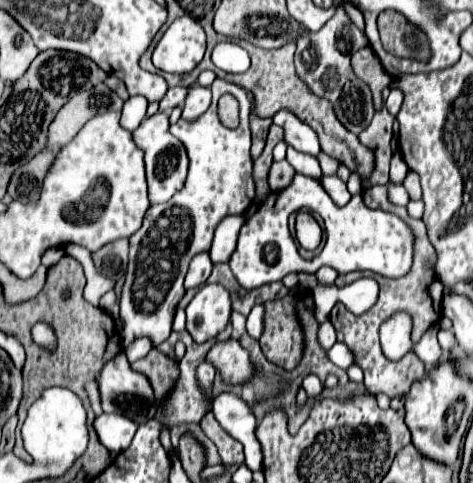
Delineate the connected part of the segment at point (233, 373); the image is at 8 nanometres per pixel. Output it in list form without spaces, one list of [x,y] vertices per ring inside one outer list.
[[[235,339],[215,343],[207,353],[205,361],[221,373],[221,379],[227,385],[247,383],[255,375],[255,365],[249,357],[249,351],[243,349]]]

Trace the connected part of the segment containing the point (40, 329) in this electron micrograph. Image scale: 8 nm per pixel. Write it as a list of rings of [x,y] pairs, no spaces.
[[[37,323],[37,325],[33,327],[33,335],[35,335],[35,341],[37,341],[41,347],[45,347],[47,351],[53,351],[53,349],[55,349],[55,333],[53,333],[53,329],[49,329],[49,325]]]

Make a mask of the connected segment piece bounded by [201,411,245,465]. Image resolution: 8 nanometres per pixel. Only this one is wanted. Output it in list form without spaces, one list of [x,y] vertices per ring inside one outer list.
[[[209,411],[203,421],[201,421],[201,429],[203,433],[217,445],[217,451],[221,455],[221,461],[225,465],[243,465],[245,457],[243,457],[243,445],[239,441],[235,441],[233,437],[229,437],[217,423],[217,419],[213,417],[213,413]]]

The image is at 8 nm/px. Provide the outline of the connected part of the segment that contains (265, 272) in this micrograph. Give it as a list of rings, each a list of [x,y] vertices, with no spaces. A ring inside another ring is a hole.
[[[297,173],[287,187],[269,193],[261,207],[245,221],[237,247],[229,257],[229,267],[241,287],[253,289],[253,283],[281,281],[287,273],[299,271],[315,273],[323,265],[333,267],[337,273],[351,273],[359,269],[373,271],[383,277],[401,277],[411,269],[411,257],[413,233],[409,233],[409,227],[397,215],[365,207],[361,195],[355,195],[345,207],[337,207],[317,179]],[[302,209],[318,213],[326,232],[323,251],[309,261],[297,253],[287,229],[289,215]]]

